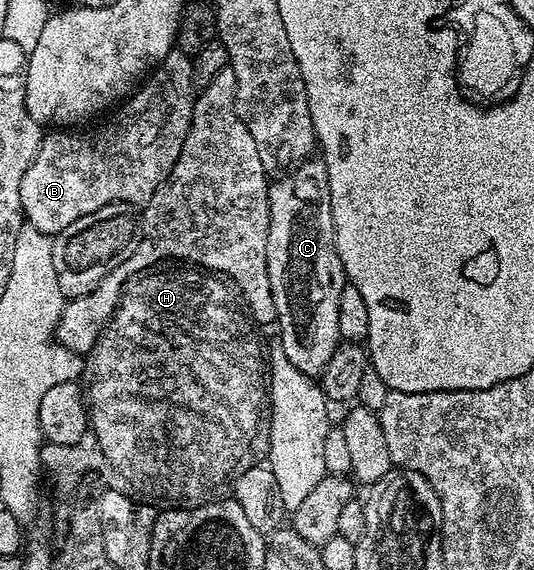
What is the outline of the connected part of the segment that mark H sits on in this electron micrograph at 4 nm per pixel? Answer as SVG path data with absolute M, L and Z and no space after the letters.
M153 265L143 271L138 272L137 275L132 276L128 280L121 296L120 303L116 306L116 312L112 314L112 318L107 327L100 332L100 339L96 344L93 345L90 352L90 358L92 358L92 363L90 359L90 370L87 372L86 380L86 398L88 401L88 422L90 424L90 435L91 438L96 438L96 447L100 451L80 451L79 446L75 447L53 447L51 445L44 445L40 448L40 466L46 472L46 475L49 475L52 478L52 483L56 486L56 519L60 522L60 525L67 525L72 516L74 510L74 502L72 503L72 498L76 495L76 490L80 487L80 478L87 473L88 470L92 470L94 474L101 475L104 478L103 486L105 488L117 491L123 495L128 495L131 499L137 501L143 501L145 503L151 503L153 505L180 505L183 504L185 507L201 507L204 503L211 503L212 500L221 498L225 494L224 491L233 486L236 482L236 478L239 477L242 473L246 473L246 469L257 466L259 457L267 456L268 446L270 445L270 421L272 420L270 414L270 408L268 406L268 381L266 378L266 355L260 352L260 339L255 335L254 324L245 308L242 306L241 300L237 298L234 294L233 288L229 286L223 278L217 277L215 274L209 273L207 270L201 269L196 265Z

